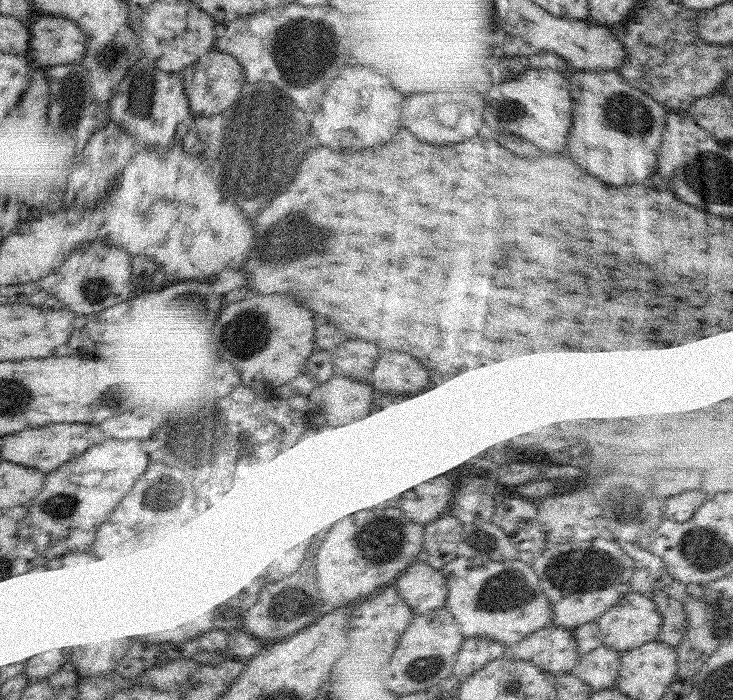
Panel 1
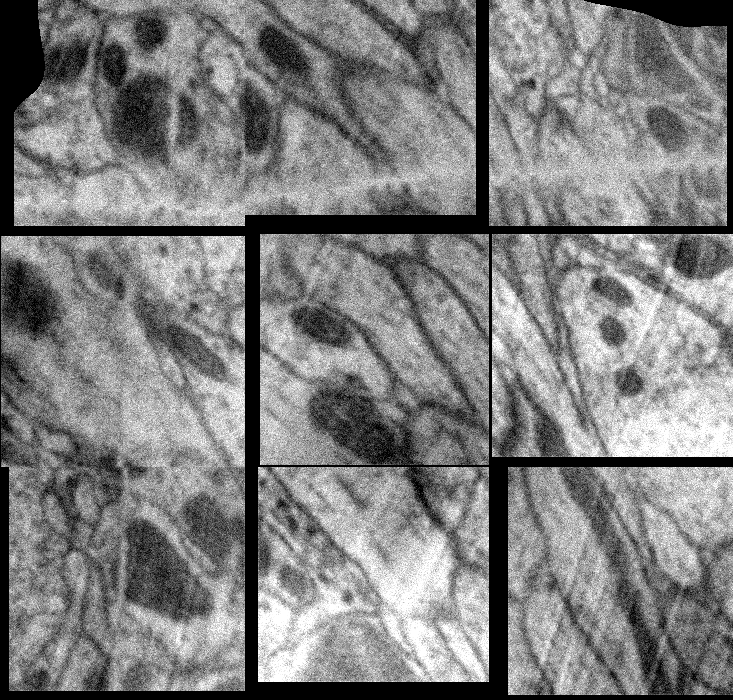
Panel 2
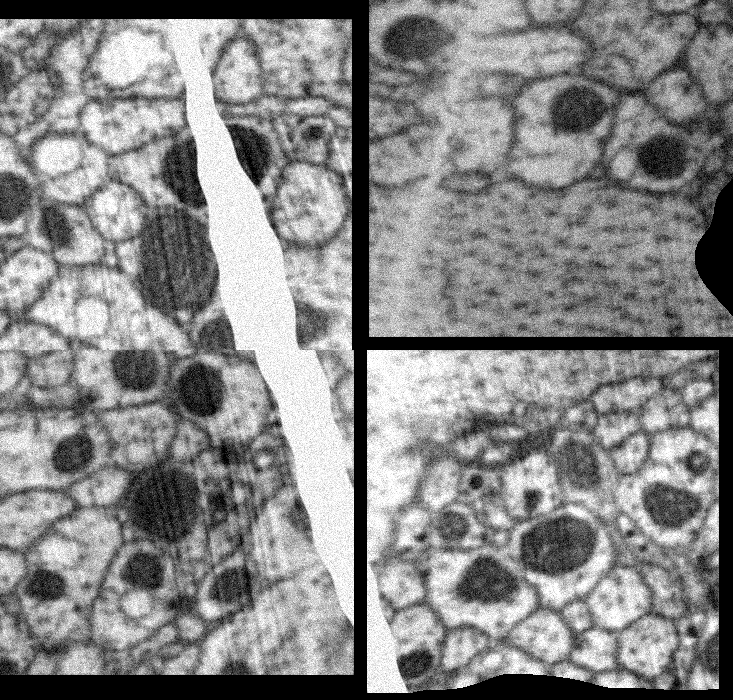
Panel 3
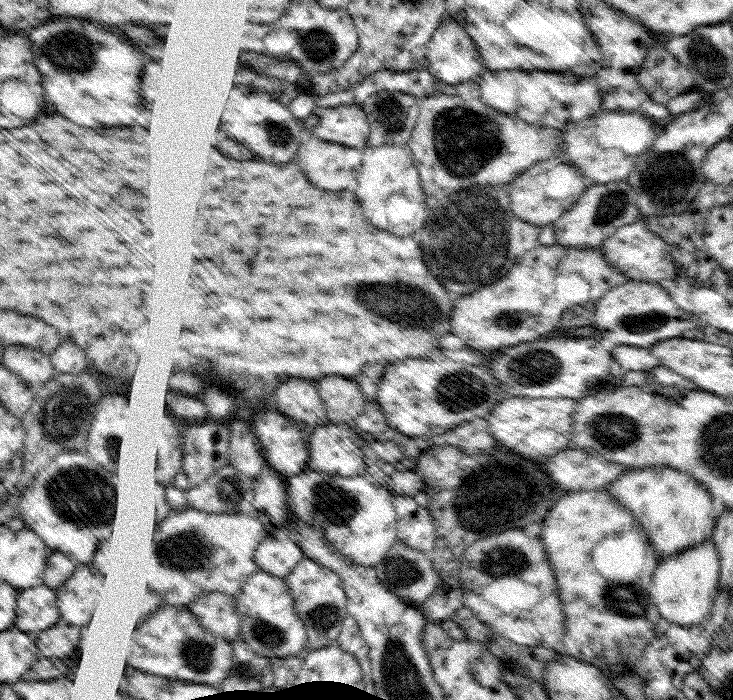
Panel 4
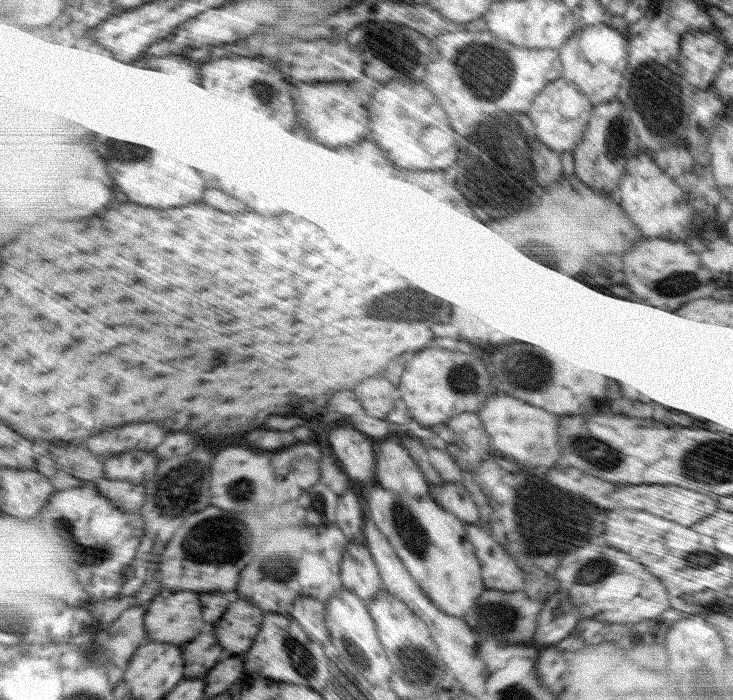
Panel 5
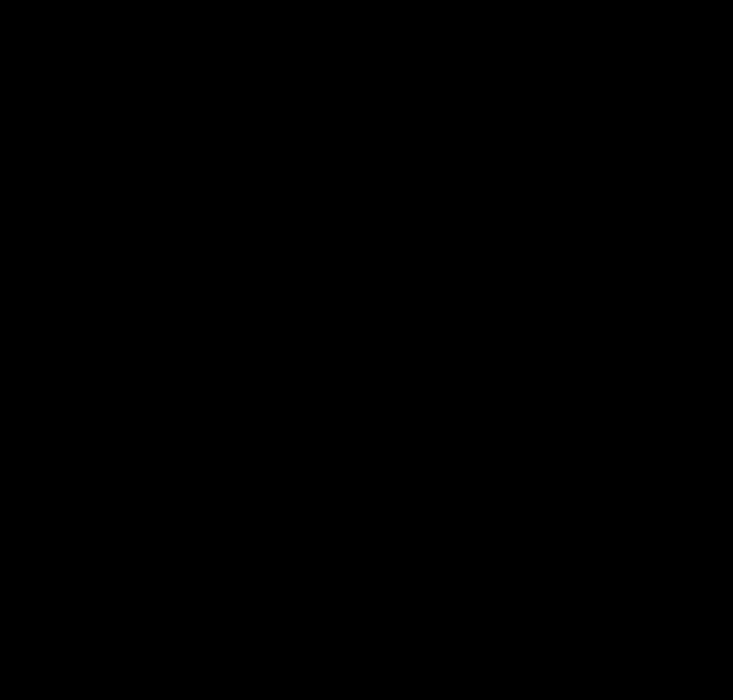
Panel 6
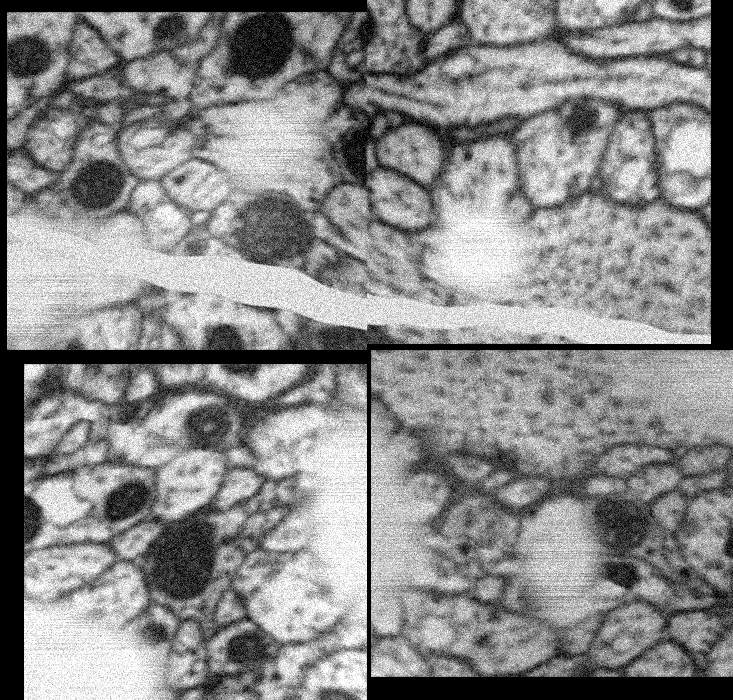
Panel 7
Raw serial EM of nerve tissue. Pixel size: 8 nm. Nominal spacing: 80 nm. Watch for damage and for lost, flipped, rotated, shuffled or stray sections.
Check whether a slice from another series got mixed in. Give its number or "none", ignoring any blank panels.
2

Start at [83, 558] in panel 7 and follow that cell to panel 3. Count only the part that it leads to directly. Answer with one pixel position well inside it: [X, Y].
[13, 524]

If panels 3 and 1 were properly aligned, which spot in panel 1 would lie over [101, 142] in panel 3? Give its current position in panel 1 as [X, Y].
[213, 11]

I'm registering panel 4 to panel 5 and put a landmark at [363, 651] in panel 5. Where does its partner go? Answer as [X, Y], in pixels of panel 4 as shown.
[270, 628]

